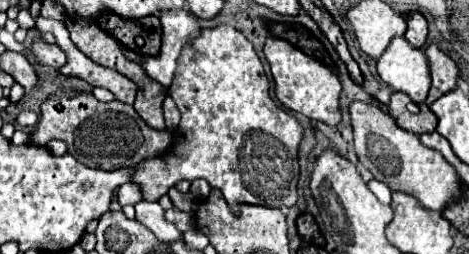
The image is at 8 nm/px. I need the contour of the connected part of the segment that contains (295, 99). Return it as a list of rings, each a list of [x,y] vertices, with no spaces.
[[[267,38],[265,56],[271,66],[273,80],[275,80],[277,100],[285,108],[299,112],[307,118],[325,122],[329,126],[337,126],[341,122],[341,110],[339,110],[341,82],[327,66],[321,66],[321,62],[309,58],[307,54],[301,54],[301,50],[297,50],[295,46],[289,46],[289,42],[277,40],[277,38]]]

